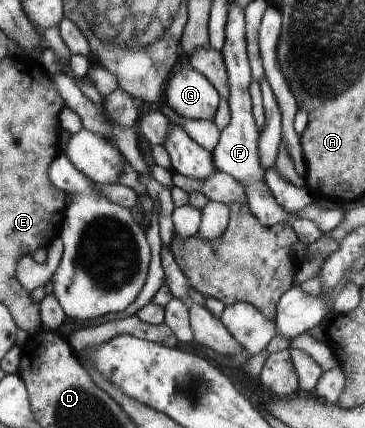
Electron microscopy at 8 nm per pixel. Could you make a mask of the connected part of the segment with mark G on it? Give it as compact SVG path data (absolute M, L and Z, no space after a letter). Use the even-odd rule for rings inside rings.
M188 65L176 67L165 87L168 108L191 120L213 120L221 95L210 79Z

